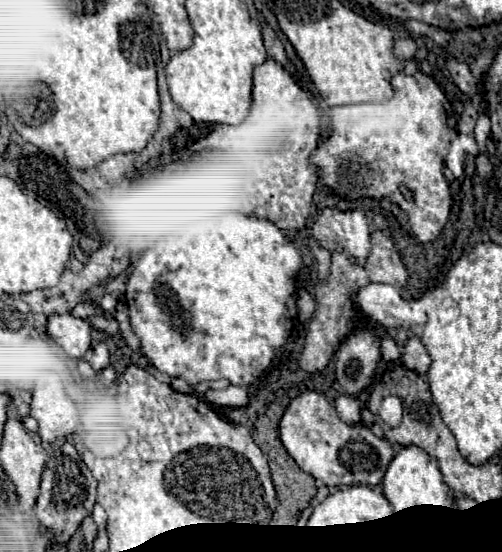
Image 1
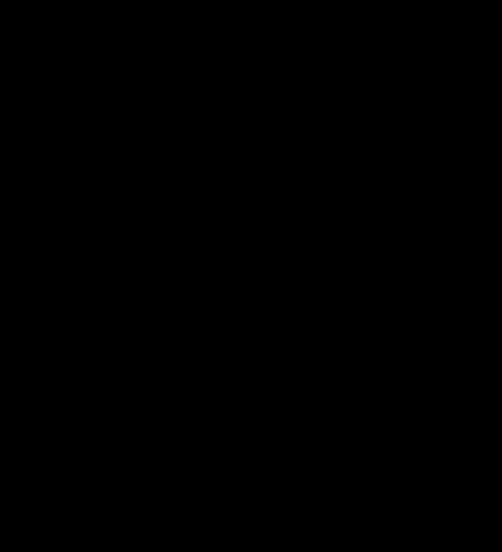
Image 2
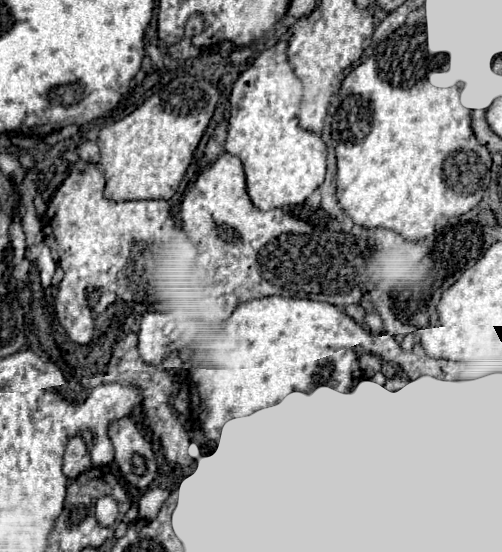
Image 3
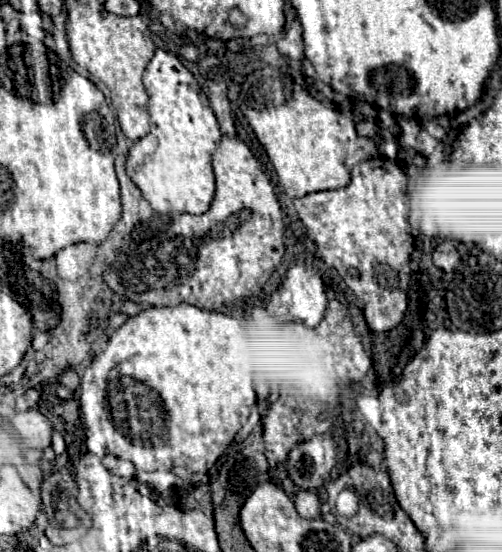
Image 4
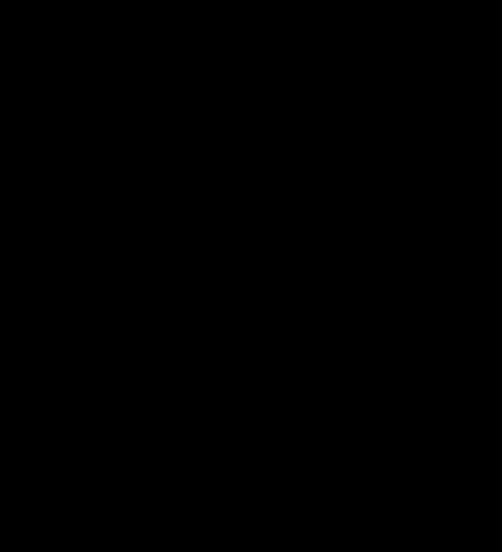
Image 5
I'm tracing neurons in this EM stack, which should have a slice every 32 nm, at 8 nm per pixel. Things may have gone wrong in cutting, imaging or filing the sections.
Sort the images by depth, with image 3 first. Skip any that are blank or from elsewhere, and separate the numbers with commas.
3, 1, 4

